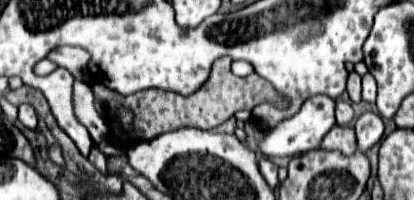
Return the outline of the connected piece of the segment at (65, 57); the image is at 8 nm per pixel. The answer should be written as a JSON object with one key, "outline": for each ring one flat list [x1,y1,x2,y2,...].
{"outline":[[61,46,55,48,49,54,49,60,53,60,57,66,67,68,77,80,85,80,87,78,87,62,89,62,89,54,83,48,71,48,71,46]]}

